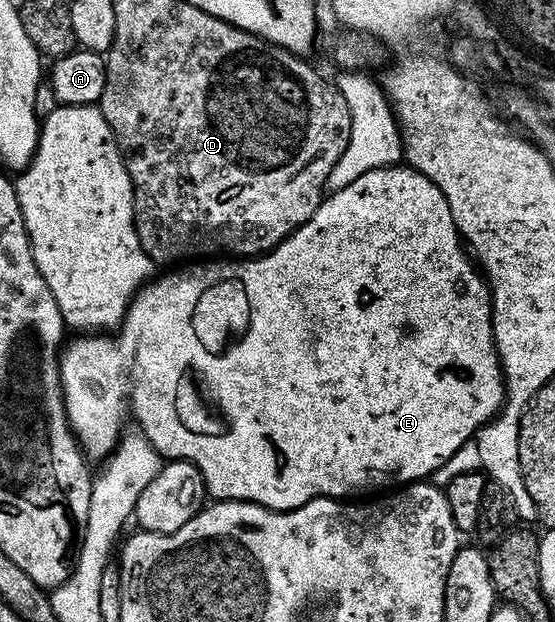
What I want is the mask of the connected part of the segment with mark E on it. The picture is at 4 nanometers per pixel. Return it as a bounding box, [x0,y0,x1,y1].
[61,164,505,511]

